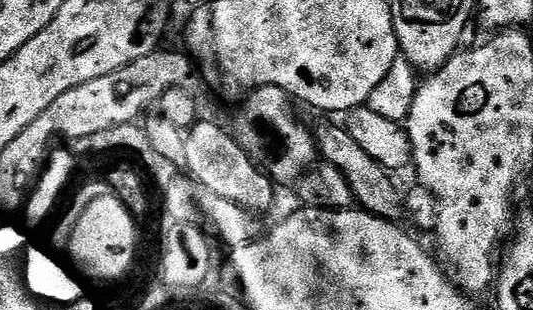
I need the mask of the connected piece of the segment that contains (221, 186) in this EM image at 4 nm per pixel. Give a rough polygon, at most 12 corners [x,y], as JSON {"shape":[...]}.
{"shape":[[201,118],[184,135],[187,172],[256,214],[274,181],[226,129]]}

